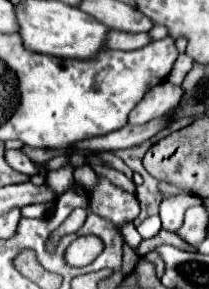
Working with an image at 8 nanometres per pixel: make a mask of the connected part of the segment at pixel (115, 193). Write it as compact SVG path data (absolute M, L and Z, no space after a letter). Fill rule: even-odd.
M98 178L100 184L94 192L90 192L90 208L98 212L98 216L104 216L106 220L112 220L118 228L122 228L122 222L134 220L140 212L138 200L134 194L114 186L106 178Z

